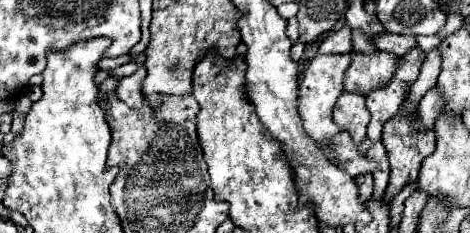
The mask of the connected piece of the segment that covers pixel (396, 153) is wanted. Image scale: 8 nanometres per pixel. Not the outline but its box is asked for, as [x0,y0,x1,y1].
[383,115,435,203]

